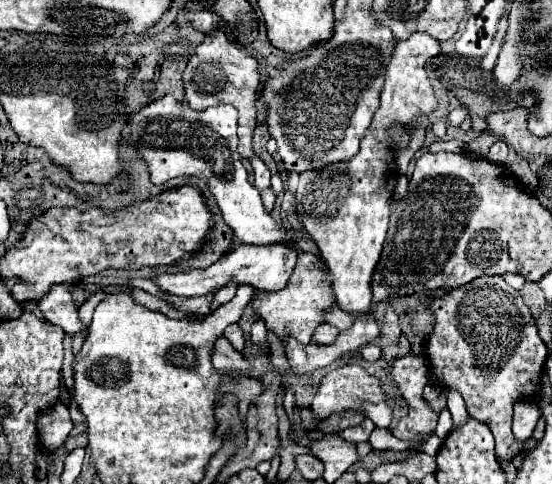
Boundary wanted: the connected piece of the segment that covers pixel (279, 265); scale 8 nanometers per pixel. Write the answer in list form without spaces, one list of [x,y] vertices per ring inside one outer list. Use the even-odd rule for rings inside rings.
[[[271,243],[271,245],[237,245],[233,253],[219,259],[209,269],[189,269],[179,273],[155,273],[149,277],[159,289],[173,295],[193,297],[193,295],[205,295],[215,293],[219,287],[223,287],[229,279],[237,279],[237,283],[249,283],[259,291],[279,291],[287,285],[297,261],[297,249],[285,245],[285,243]]]

